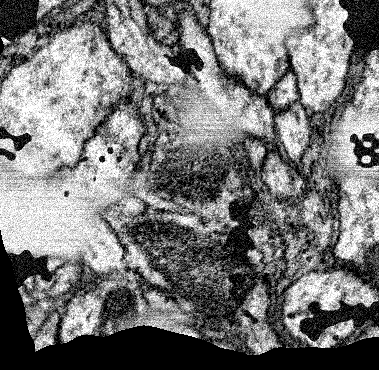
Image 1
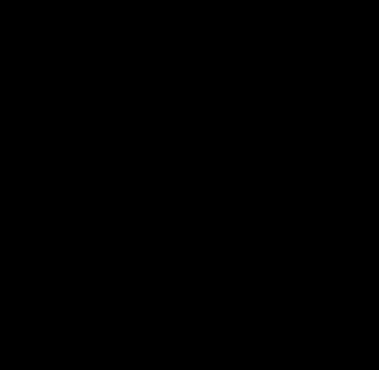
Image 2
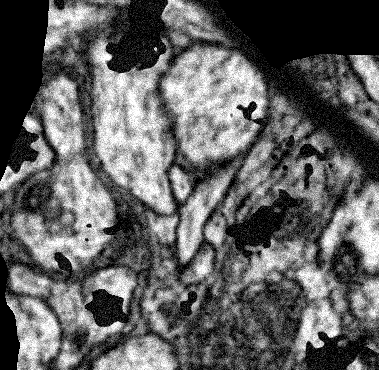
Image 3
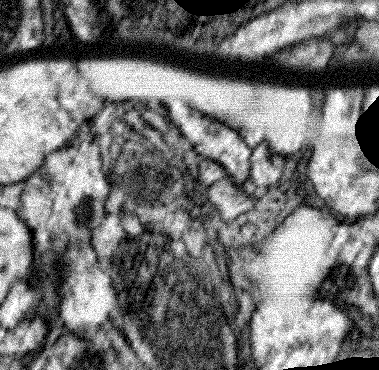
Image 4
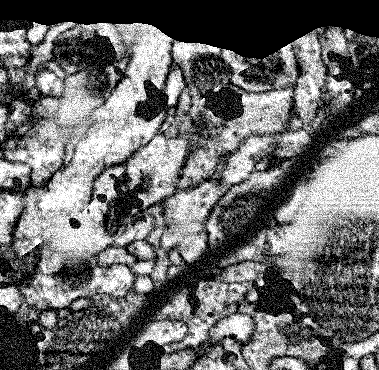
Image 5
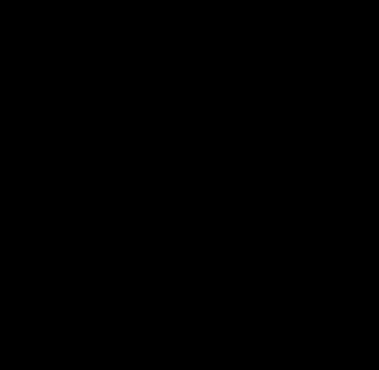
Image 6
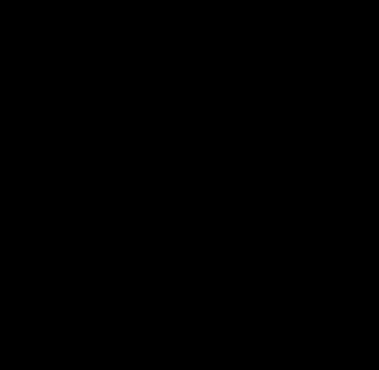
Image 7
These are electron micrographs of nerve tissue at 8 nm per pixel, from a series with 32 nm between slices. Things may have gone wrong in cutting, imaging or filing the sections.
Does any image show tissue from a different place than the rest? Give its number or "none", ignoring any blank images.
5

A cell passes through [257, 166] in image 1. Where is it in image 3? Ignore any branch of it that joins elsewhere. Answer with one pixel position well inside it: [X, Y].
[214, 229]

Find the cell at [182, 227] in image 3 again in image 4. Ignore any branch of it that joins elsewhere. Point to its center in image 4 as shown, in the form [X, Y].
[217, 143]

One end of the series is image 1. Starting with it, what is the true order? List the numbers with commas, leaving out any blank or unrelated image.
1, 4, 3

